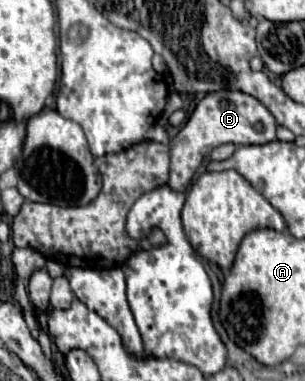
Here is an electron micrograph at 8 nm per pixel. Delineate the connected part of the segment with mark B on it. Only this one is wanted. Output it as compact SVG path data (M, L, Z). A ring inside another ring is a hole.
M215 91L207 93L191 113L189 121L183 125L183 129L177 133L177 137L171 139L171 179L169 187L177 191L185 191L191 183L195 171L201 167L203 159L219 145L233 143L233 145L263 145L269 141L275 141L275 129L277 121L269 113L265 105L261 105L255 97L243 93L243 91Z

